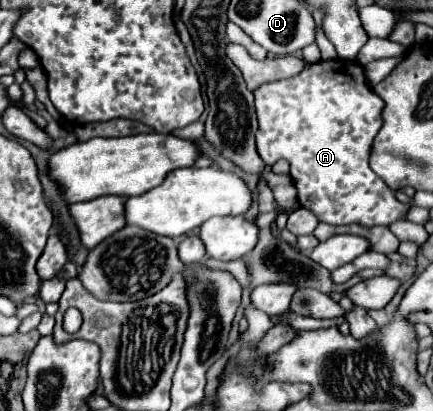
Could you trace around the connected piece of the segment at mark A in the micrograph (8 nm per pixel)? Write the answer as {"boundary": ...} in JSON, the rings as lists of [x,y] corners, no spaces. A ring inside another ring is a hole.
{"boundary":[[[329,59],[307,65],[299,75],[263,83],[253,91],[259,131],[257,153],[265,165],[287,159],[299,205],[331,225],[391,225],[405,219],[413,203],[395,199],[395,191],[369,167],[373,137],[383,125],[383,99],[369,87],[365,69],[355,61]]]}

